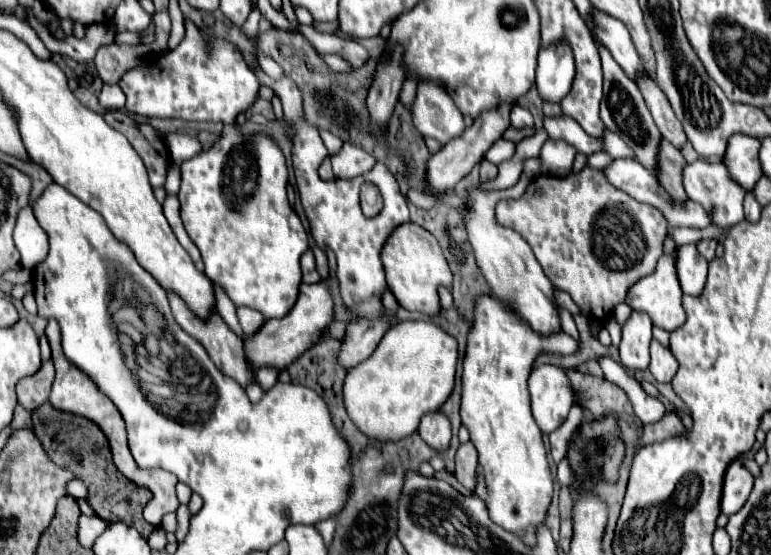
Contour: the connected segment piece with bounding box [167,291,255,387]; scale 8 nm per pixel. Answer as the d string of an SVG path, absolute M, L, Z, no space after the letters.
M167 291L167 297L169 297L169 303L171 303L171 309L173 309L173 317L175 321L185 327L185 331L195 337L197 341L203 343L203 347L207 349L209 357L213 359L213 363L221 369L221 373L237 379L243 387L247 385L247 381L255 379L253 371L249 369L247 365L247 359L245 359L245 353L243 353L243 347L241 347L241 339L237 335L233 335L233 331L229 331L229 327L223 323L223 317L219 315L219 311L213 311L213 315L209 319L197 319L197 315L193 315L193 311L189 311L189 307L185 307L183 299L177 295L177 293L171 293Z

